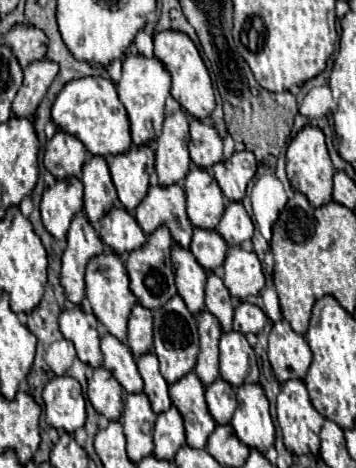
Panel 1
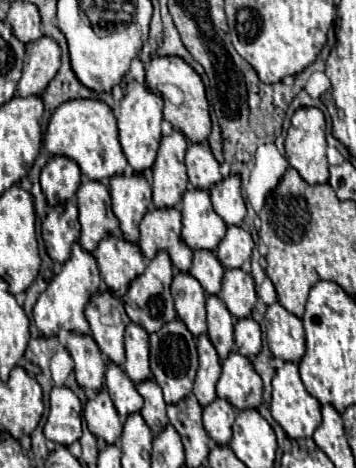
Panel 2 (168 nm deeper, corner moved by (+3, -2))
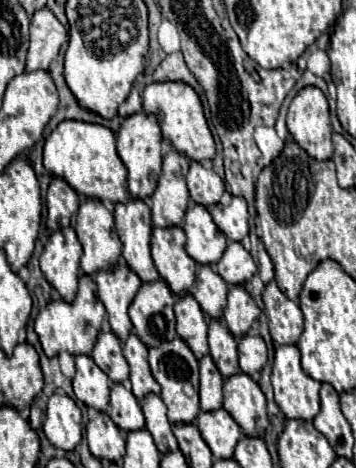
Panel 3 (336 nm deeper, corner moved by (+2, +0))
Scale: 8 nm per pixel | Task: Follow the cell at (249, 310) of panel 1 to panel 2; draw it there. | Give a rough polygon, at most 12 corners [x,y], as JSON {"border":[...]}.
{"border":[[239,319],[235,347],[245,357],[261,351],[257,321]]}

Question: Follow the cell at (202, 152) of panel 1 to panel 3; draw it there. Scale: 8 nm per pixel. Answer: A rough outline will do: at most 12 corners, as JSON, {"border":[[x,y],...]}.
{"border":[[200,161],[190,163],[186,181],[192,201],[218,203],[224,181]]}

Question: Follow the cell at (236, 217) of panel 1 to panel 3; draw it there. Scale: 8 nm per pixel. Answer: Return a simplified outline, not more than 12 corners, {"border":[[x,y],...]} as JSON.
{"border":[[240,241],[228,247],[214,269],[226,283],[248,281],[256,263]]}

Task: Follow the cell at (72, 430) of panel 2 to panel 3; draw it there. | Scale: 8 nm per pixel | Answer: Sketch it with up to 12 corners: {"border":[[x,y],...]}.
{"border":[[66,393],[48,399],[44,433],[72,451],[82,435],[82,413]]}

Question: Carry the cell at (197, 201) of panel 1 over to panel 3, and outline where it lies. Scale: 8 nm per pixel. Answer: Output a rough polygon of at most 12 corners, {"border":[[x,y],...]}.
{"border":[[204,205],[184,217],[186,251],[200,265],[214,265],[226,235]]}

